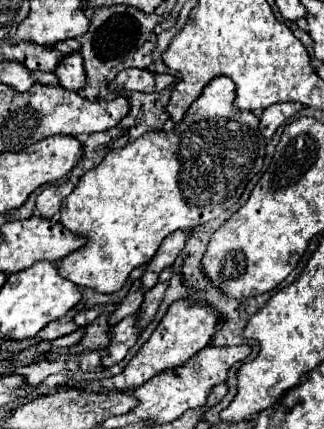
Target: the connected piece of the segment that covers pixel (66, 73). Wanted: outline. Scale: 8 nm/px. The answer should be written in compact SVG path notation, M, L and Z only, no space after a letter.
M80 52L66 54L56 68L56 76L60 78L60 86L70 90L80 90L86 84L86 70L84 58Z

